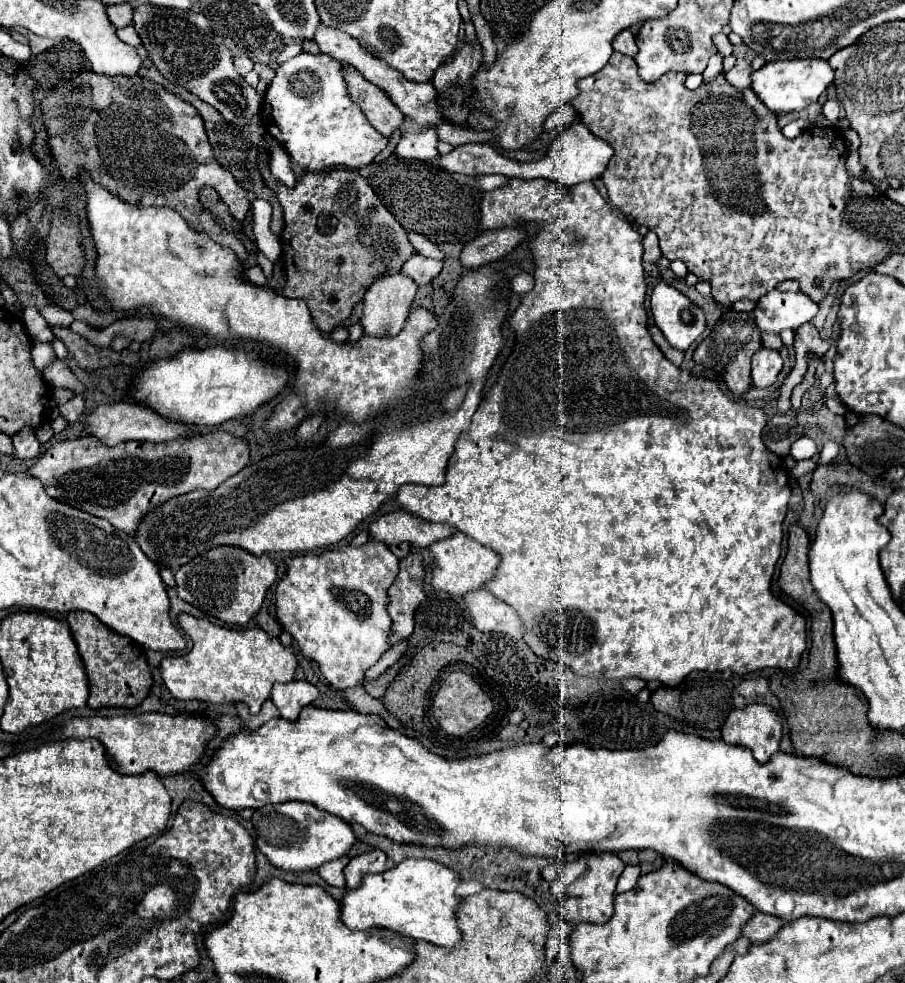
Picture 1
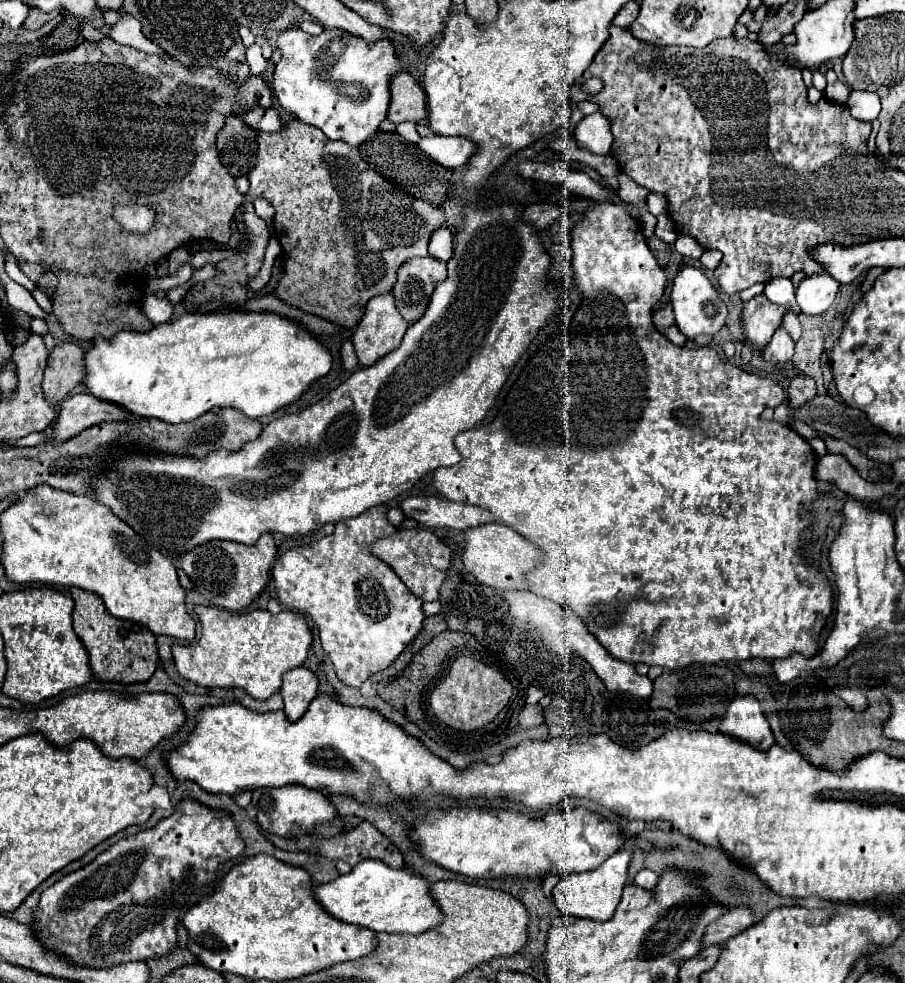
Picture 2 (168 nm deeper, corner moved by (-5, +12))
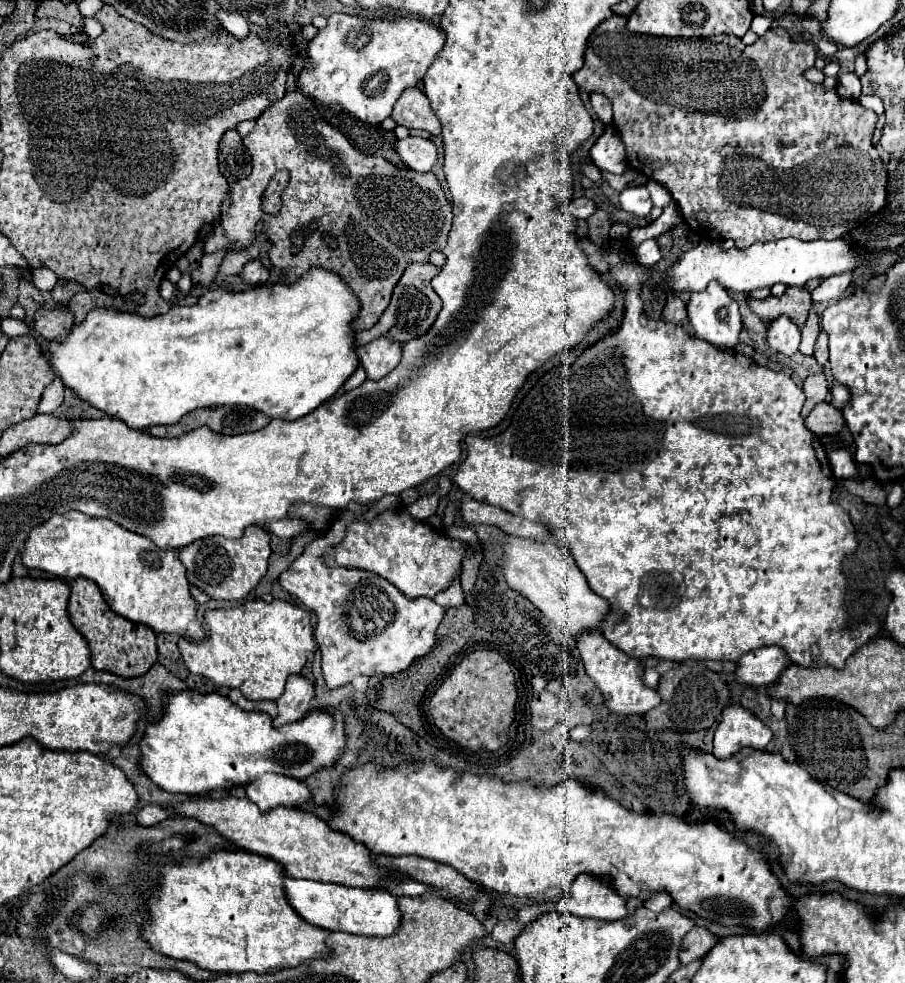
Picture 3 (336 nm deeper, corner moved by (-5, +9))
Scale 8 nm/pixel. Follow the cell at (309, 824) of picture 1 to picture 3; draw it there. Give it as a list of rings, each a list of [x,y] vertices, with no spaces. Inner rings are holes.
[[[263,774],[263,778],[249,782],[245,792],[261,812],[267,812],[275,806],[299,806],[311,800],[311,792],[303,782],[279,774]]]

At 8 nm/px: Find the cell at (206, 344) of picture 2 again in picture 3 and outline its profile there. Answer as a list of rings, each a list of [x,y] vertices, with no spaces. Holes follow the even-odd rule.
[[[309,268],[307,276],[299,276],[299,280],[281,284],[261,284],[255,288],[247,288],[243,292],[231,292],[231,290],[207,290],[195,306],[173,306],[167,314],[155,316],[155,318],[139,318],[139,314],[123,314],[121,310],[103,310],[95,308],[91,310],[83,322],[73,324],[71,332],[63,340],[45,340],[43,356],[47,358],[51,370],[61,378],[61,382],[71,388],[81,400],[91,404],[93,408],[123,420],[133,430],[145,430],[155,424],[175,424],[191,410],[197,408],[209,408],[209,406],[247,406],[255,408],[271,418],[283,418],[283,420],[297,420],[301,416],[307,416],[311,410],[319,408],[325,400],[335,396],[339,388],[347,382],[347,378],[357,370],[359,358],[357,358],[357,344],[355,344],[355,330],[353,320],[359,314],[359,298],[351,294],[351,288],[339,280],[337,274],[325,268]]]

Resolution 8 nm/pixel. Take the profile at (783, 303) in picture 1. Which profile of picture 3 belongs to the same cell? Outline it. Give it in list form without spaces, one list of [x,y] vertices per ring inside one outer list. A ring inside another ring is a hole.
[[[851,272],[823,278],[821,284],[811,294],[813,302],[835,302],[835,300],[841,300],[845,290],[847,290],[847,286],[851,284],[851,278],[853,278]]]

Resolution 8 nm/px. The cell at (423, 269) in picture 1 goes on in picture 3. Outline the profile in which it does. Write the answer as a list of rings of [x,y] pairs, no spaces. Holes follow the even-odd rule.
[[[411,264],[405,270],[405,274],[401,276],[401,280],[397,282],[397,286],[393,290],[391,304],[387,306],[387,310],[383,312],[379,322],[365,332],[357,332],[357,344],[365,346],[367,342],[371,342],[375,338],[381,338],[381,336],[391,338],[399,344],[405,344],[413,338],[419,338],[419,336],[427,334],[429,328],[433,326],[433,322],[437,320],[439,312],[441,312],[441,298],[431,288],[431,280],[437,274],[439,274],[439,268],[433,266],[433,264]]]

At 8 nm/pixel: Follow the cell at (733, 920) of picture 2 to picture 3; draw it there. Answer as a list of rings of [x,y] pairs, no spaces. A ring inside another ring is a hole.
[[[691,928],[691,932],[687,932],[683,936],[681,948],[679,948],[679,962],[685,966],[693,960],[699,960],[701,954],[705,954],[707,950],[711,950],[717,944],[717,938],[713,934],[709,934],[705,928]]]

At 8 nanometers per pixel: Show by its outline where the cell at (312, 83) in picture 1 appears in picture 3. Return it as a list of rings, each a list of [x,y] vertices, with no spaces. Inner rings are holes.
[[[331,14],[327,28],[309,42],[307,64],[299,74],[299,90],[319,106],[343,110],[367,124],[381,124],[407,88],[423,80],[445,44],[445,32],[431,20],[415,16]]]

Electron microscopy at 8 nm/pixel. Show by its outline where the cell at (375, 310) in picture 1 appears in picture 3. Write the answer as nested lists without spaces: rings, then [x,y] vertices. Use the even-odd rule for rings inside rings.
[[[377,338],[363,348],[359,348],[361,366],[367,372],[369,380],[379,380],[389,374],[401,360],[401,344],[391,342],[389,338]]]

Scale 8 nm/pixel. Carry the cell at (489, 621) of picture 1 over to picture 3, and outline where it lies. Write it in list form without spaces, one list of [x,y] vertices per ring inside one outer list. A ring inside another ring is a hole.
[[[585,634],[577,640],[577,648],[581,654],[581,660],[585,664],[587,676],[597,684],[597,688],[603,692],[605,706],[619,714],[619,716],[633,716],[633,714],[645,714],[653,706],[661,702],[659,694],[655,690],[649,690],[641,682],[643,666],[639,660],[623,654],[619,648],[615,648],[611,642],[607,642],[599,634]]]

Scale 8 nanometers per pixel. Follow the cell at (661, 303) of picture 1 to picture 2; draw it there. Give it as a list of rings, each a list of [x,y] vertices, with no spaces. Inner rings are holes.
[[[683,265],[677,275],[673,277],[673,285],[671,285],[671,305],[673,305],[673,313],[675,313],[675,321],[677,327],[683,335],[687,335],[689,339],[697,337],[697,335],[715,335],[727,317],[727,307],[725,303],[719,299],[713,283],[705,277],[705,273],[701,269]]]

